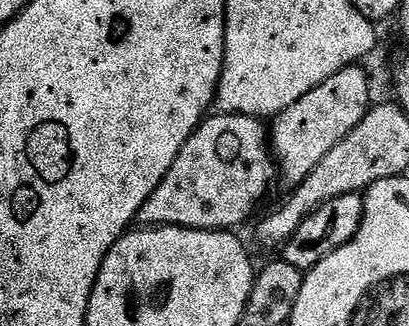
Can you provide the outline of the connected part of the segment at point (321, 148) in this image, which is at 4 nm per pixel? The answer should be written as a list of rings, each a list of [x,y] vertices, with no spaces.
[[[355,65],[340,69],[324,85],[312,89],[312,93],[304,93],[296,105],[288,105],[279,115],[274,116],[268,138],[272,154],[276,160],[276,171],[293,189],[304,181],[324,161],[324,157],[332,149],[332,145],[340,145],[360,121],[364,121],[367,111],[372,106],[370,99],[370,79],[366,76],[365,66]]]

